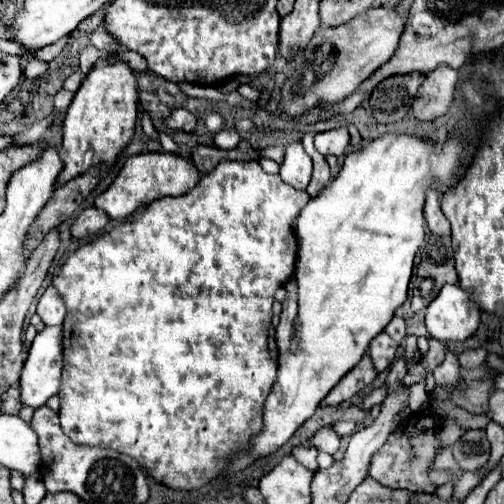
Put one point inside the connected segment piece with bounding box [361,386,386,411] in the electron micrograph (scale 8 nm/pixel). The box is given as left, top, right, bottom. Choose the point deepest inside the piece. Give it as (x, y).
(376, 396)

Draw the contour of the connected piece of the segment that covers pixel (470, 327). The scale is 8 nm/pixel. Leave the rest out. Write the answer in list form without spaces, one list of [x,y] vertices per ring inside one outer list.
[[[458,284],[444,286],[440,294],[426,308],[426,330],[440,342],[464,342],[468,340],[478,324],[480,310],[470,304],[468,292]]]

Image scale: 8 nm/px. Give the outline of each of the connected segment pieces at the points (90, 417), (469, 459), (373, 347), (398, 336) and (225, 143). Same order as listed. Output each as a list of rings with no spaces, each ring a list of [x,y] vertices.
[[[222,160],[210,174],[202,176],[190,192],[176,198],[160,198],[136,210],[122,226],[116,226],[94,242],[78,248],[60,268],[60,274],[52,278],[52,284],[58,288],[68,308],[64,320],[64,374],[60,390],[60,424],[64,434],[76,444],[124,452],[146,468],[154,480],[180,490],[206,486],[228,468],[232,456],[248,452],[252,438],[264,428],[264,402],[276,382],[278,370],[278,350],[272,328],[274,294],[290,278],[294,278],[298,240],[292,230],[292,222],[308,200],[310,196],[306,192],[284,184],[278,174],[266,174],[256,160]]]
[[[468,430],[462,438],[452,446],[454,460],[462,470],[476,470],[490,458],[490,442],[484,430]]]
[[[386,332],[378,334],[368,348],[368,356],[372,358],[376,372],[384,372],[386,368],[390,368],[392,362],[396,360],[396,352],[398,352],[398,344]]]
[[[396,314],[396,316],[390,320],[390,324],[386,326],[386,332],[388,332],[398,344],[402,344],[402,340],[404,340],[404,336],[406,336],[406,322],[404,322],[404,318]]]
[[[222,130],[214,136],[214,144],[222,150],[234,149],[238,146],[241,137],[236,130]]]

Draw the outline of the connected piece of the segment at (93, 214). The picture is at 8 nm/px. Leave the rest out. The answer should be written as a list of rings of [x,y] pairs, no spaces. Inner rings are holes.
[[[90,206],[78,214],[78,218],[72,222],[70,230],[76,240],[82,240],[82,238],[88,238],[88,236],[100,232],[108,222],[110,222],[110,218],[102,210]]]

